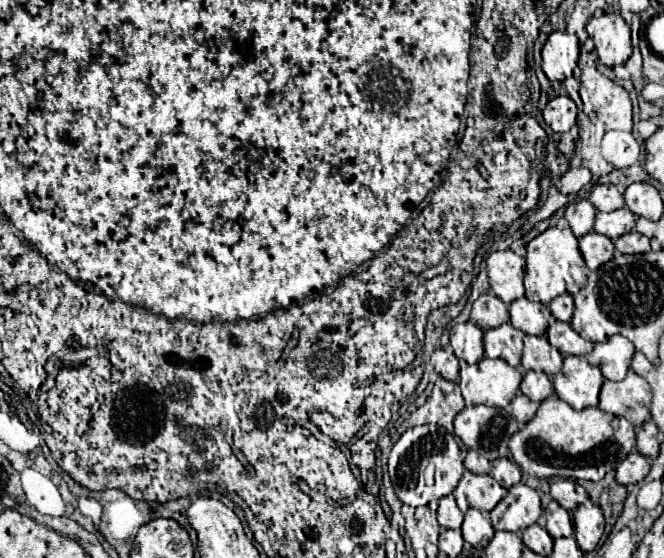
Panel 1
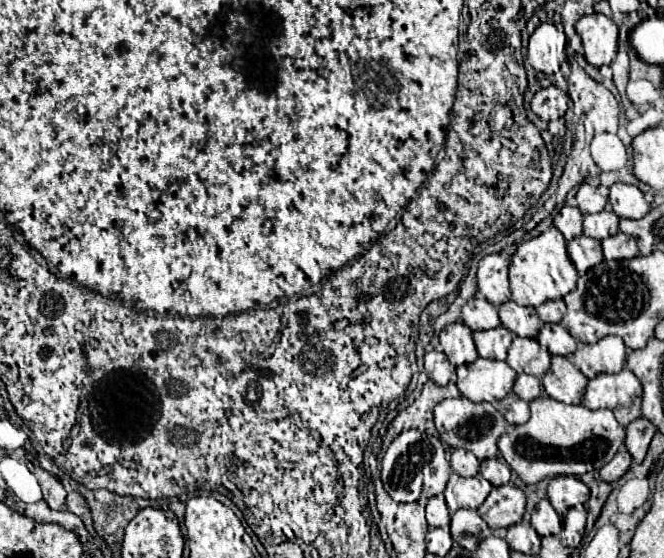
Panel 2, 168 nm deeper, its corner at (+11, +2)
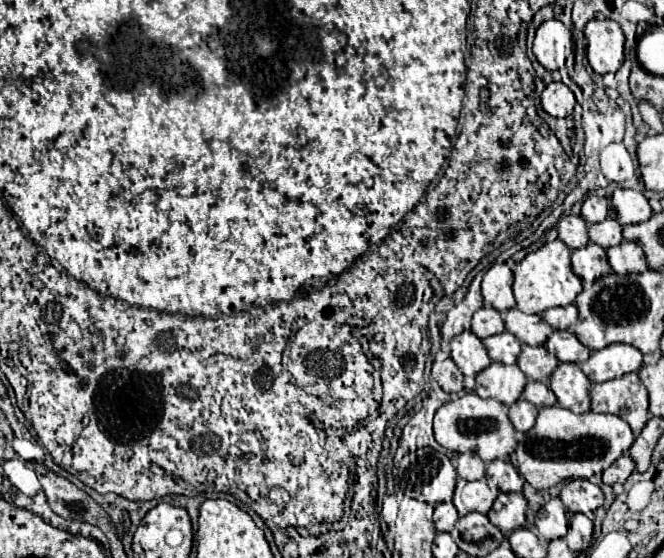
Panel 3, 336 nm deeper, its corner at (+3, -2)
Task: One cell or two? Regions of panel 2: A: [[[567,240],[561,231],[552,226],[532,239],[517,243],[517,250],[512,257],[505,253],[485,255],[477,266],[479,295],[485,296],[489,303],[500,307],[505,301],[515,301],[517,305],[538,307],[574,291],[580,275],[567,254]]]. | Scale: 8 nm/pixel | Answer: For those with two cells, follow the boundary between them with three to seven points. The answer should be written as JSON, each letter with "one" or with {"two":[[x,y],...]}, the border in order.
{"A":{"two":[[509,257],[507,278],[511,299]]}}

